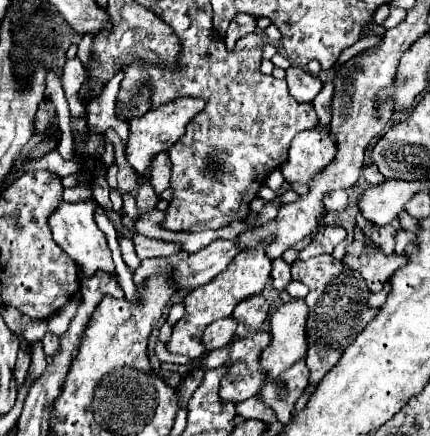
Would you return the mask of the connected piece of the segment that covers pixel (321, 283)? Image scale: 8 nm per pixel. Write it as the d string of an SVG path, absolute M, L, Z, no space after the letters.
M322 254L306 262L292 262L292 278L304 282L310 288L306 296L306 302L310 306L306 364L310 368L310 382L318 384L324 374L340 360L344 348L352 342L354 334L358 334L376 316L378 310L366 306L370 292L360 274L346 270L342 262L334 260L330 254Z

